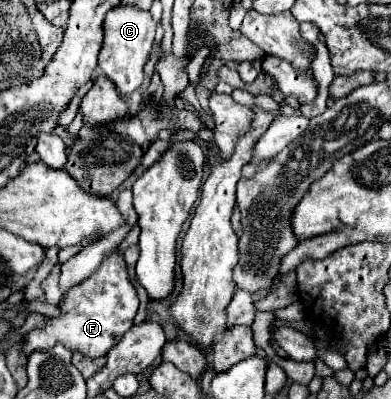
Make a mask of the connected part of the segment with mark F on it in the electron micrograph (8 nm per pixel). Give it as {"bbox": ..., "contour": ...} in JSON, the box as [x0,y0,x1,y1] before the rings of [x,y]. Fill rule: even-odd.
{"bbox":[24,251,138,357],"contour":[[[114,251],[110,257],[104,259],[100,269],[86,279],[84,283],[72,287],[66,295],[66,299],[60,303],[60,317],[50,319],[50,323],[44,329],[34,329],[24,339],[24,353],[30,355],[34,351],[42,351],[48,347],[54,347],[58,341],[64,343],[70,351],[82,351],[84,355],[100,357],[114,347],[122,335],[132,327],[136,311],[138,311],[138,295],[134,285],[128,279],[124,257]]]}

